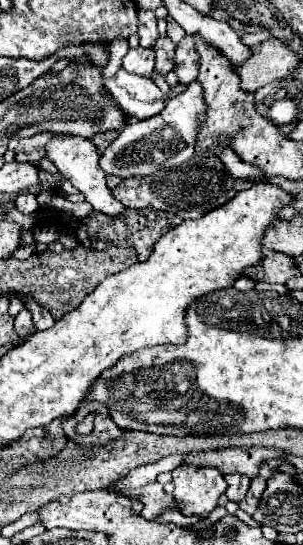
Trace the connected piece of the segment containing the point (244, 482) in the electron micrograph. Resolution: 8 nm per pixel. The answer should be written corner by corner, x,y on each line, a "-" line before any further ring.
229,473
229,475
225,475
225,481
229,483
227,497
231,501
241,501
247,493
249,483
251,483
251,479
247,479
247,475
241,475
241,473

